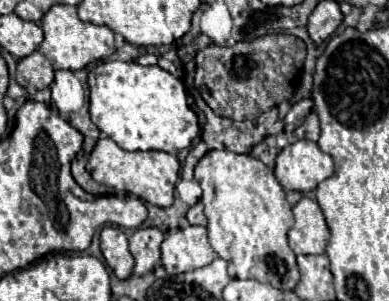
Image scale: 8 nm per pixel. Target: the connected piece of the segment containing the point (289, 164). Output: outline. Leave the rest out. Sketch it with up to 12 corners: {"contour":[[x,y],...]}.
{"contour":[[312,140],[278,154],[280,186],[310,192],[332,174],[332,158]]}

